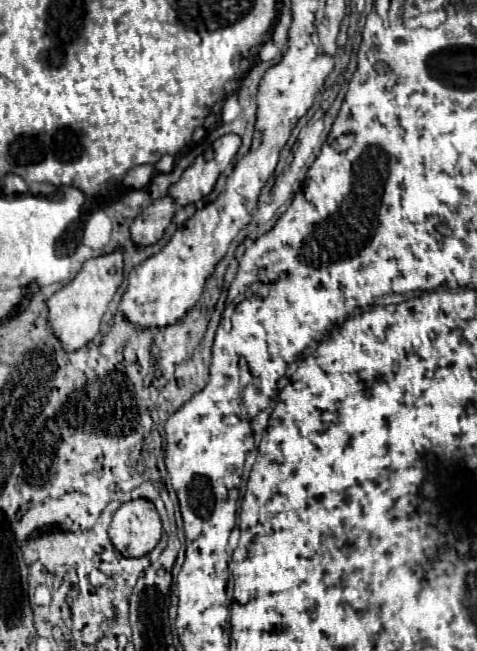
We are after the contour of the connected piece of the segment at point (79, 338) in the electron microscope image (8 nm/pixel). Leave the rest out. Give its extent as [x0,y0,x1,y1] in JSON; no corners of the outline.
[47,251,123,351]

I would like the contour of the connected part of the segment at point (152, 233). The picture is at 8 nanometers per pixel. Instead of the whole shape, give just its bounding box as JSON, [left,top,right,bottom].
[131,197,175,247]

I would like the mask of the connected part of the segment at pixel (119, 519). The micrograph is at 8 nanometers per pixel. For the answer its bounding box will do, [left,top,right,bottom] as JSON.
[109,499,161,557]

